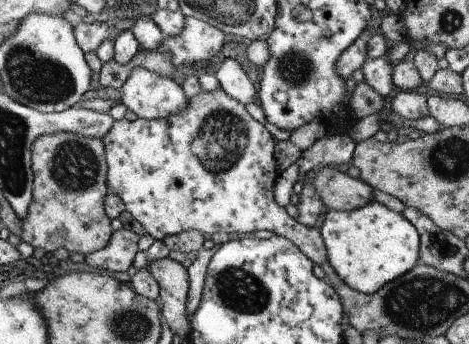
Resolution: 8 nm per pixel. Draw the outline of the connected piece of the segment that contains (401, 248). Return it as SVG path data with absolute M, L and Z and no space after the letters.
M376 200L350 212L325 211L318 230L332 269L349 288L357 292L376 293L419 263L421 241L418 230L403 213L389 209Z

